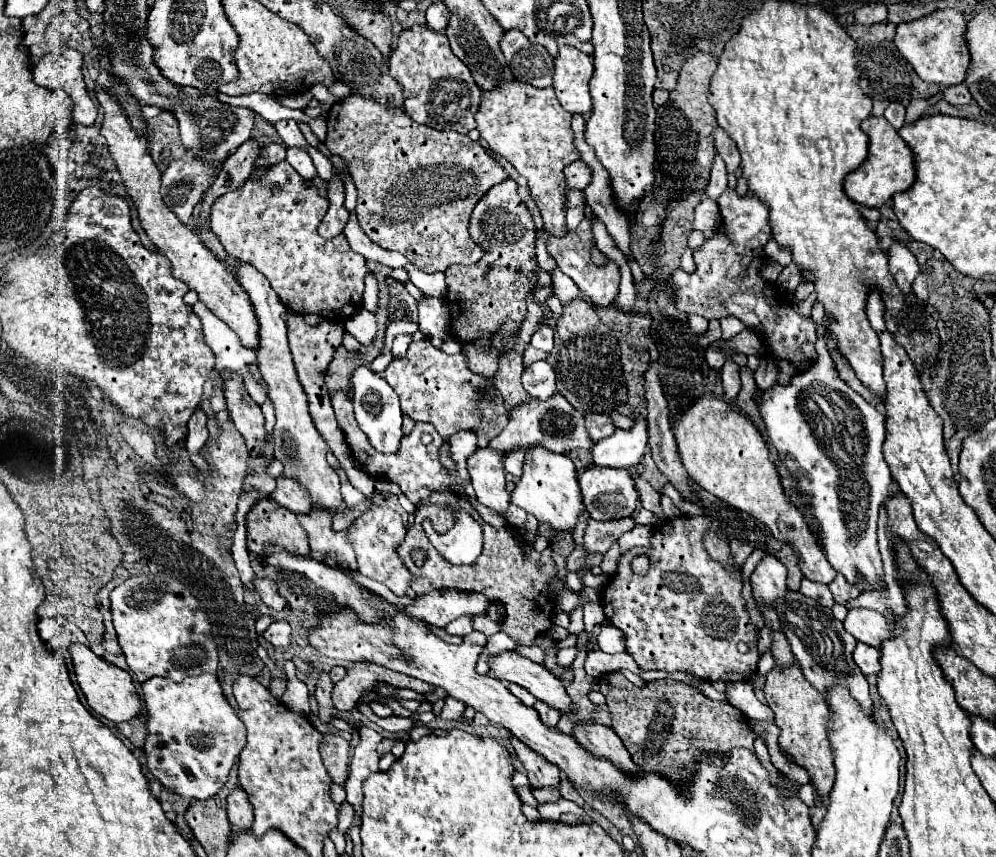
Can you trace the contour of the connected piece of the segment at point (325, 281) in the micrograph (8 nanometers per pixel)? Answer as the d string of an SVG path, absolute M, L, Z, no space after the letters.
M279 162L277 166L263 170L261 180L247 180L239 190L217 198L211 208L211 228L231 256L255 266L267 276L271 288L277 292L287 310L295 314L319 314L327 320L343 324L361 308L365 276L371 272L371 268L363 256L351 250L345 234L331 240L317 234L317 224L327 214L327 208L329 200L321 198L313 184L307 186L307 182L293 170L289 162Z

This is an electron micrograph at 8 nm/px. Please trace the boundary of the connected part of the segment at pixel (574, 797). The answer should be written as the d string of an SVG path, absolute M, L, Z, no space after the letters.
M563 778L563 780L561 780L559 792L561 792L561 796L563 796L565 800L571 800L571 802L575 802L577 806L583 806L583 798L577 794L575 786L573 786L573 784L571 784L567 778Z

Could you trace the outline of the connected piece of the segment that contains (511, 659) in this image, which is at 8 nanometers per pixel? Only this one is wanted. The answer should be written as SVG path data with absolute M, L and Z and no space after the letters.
M505 652L491 658L491 674L499 680L507 680L527 688L537 700L555 708L559 714L569 714L573 702L565 692L565 686L543 664L535 664L517 652Z

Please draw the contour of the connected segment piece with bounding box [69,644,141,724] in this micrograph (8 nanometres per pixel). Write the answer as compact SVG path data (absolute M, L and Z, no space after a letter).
M71 644L69 650L71 650L71 656L73 656L77 684L83 690L91 710L95 710L97 714L101 714L103 718L107 718L115 724L129 722L129 720L133 720L141 714L141 700L139 700L137 688L135 688L131 676L125 670L117 668L115 664L105 662L103 658L93 654L91 648L87 648L83 644Z

